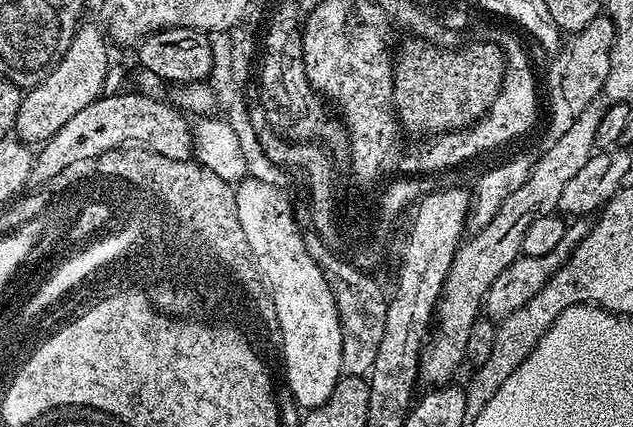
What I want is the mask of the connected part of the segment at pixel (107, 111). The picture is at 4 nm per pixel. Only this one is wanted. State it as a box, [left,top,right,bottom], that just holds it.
[31,94,194,182]

